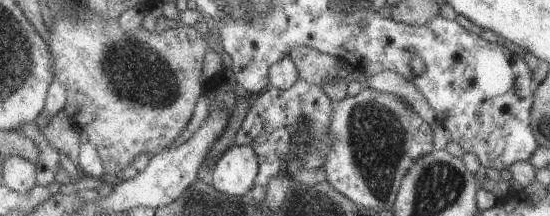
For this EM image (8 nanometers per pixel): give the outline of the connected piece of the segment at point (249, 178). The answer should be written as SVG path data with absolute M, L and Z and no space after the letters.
M237 144L219 155L213 166L212 186L228 196L242 196L254 187L259 160L252 147Z

